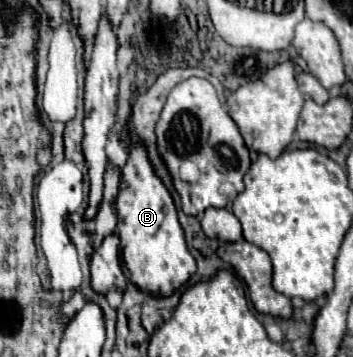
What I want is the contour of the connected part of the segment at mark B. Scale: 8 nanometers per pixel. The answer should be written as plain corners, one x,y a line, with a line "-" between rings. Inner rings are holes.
133,147
125,167
121,169
115,211
119,217
115,231
121,237
123,263
131,273
129,281
153,297
171,297
175,293
173,283
187,283
197,271
197,263
187,251
173,199
161,179
155,177
143,147

